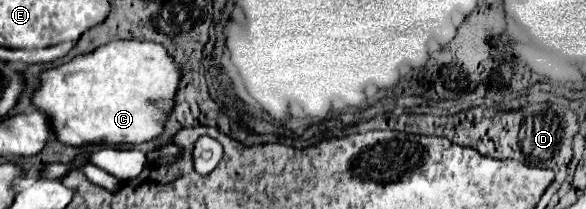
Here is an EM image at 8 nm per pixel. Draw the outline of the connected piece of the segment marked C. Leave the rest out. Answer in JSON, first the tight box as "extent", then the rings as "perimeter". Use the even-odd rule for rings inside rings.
{"extent":[32,41,180,147],"perimeter":[[[110,41],[90,53],[84,53],[84,55],[76,55],[74,59],[70,59],[68,63],[60,65],[60,67],[54,67],[54,69],[46,69],[40,73],[40,87],[34,91],[32,95],[32,105],[42,111],[46,117],[48,117],[48,123],[50,123],[50,129],[52,129],[52,137],[58,141],[58,143],[64,143],[64,145],[76,145],[76,147],[84,147],[84,145],[134,145],[134,143],[144,143],[144,141],[150,141],[154,137],[158,137],[162,133],[162,125],[164,125],[164,119],[168,117],[170,109],[172,109],[172,97],[176,93],[176,87],[178,87],[178,79],[180,79],[180,71],[178,71],[178,65],[172,63],[172,57],[168,55],[168,51],[164,51],[164,47],[156,45],[156,43],[148,43],[148,41]]]}

